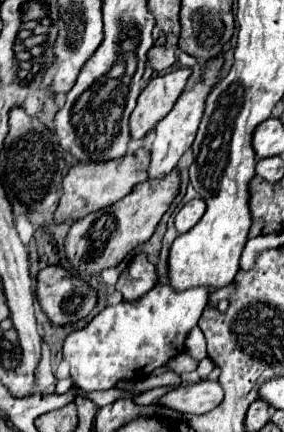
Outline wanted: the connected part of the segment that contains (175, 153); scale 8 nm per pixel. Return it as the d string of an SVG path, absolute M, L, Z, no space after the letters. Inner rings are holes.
M221 59L217 61L211 61L203 67L203 83L197 83L191 91L185 91L175 107L167 113L167 117L163 117L157 127L155 127L155 139L151 143L151 163L149 163L149 179L155 181L155 179L163 179L167 177L171 171L177 169L177 163L181 159L181 155L193 145L195 141L195 133L197 133L197 127L199 127L199 121L203 117L203 109L205 109L205 97L209 95L211 87L215 85L217 77L219 77L219 71L221 71Z

